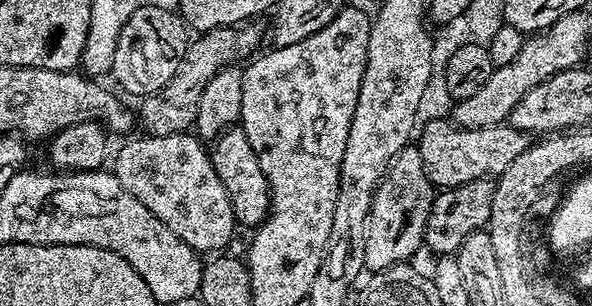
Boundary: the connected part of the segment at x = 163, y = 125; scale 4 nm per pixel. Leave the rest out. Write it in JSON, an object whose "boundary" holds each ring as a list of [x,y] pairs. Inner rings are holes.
{"boundary":[[[247,22],[242,26],[214,28],[196,35],[187,45],[187,53],[179,66],[179,73],[162,90],[154,92],[140,103],[143,104],[139,108],[139,116],[143,119],[142,131],[153,136],[172,136],[194,129],[197,106],[201,106],[201,94],[205,94],[205,86],[209,86],[211,79],[222,68],[238,65],[256,51],[254,48],[259,44],[257,25],[255,22]]]}

